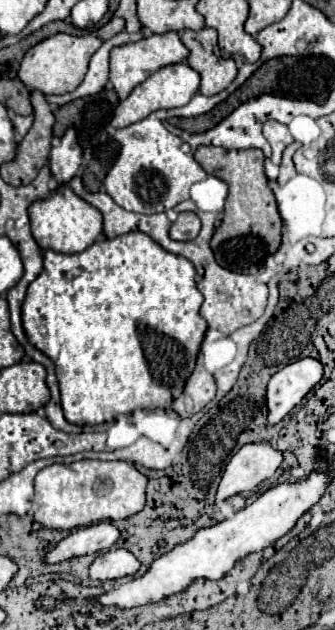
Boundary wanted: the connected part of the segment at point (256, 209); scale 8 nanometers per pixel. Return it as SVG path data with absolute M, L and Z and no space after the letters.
M201 146L195 150L195 160L211 176L229 184L229 196L223 210L223 222L213 234L211 248L217 262L239 274L255 274L267 256L275 254L281 244L281 216L273 190L263 170L265 156L261 150L227 150L217 146Z

